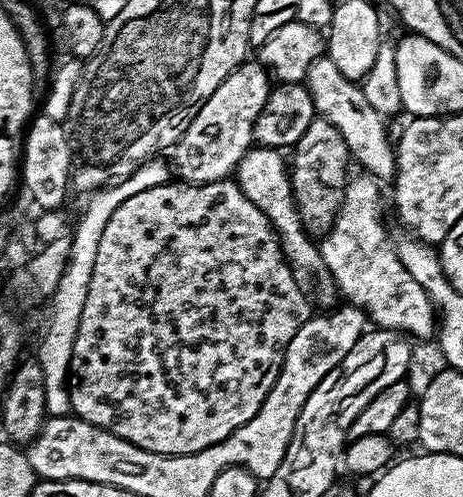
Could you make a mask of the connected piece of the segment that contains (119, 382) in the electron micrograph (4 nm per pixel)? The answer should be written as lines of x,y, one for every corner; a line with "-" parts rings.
230,178
218,179
212,183
168,181
157,185
153,189
145,189
141,193
133,193
133,197
129,197
129,201
121,204
113,212
113,217
109,217
109,225
105,225
105,233
101,233
101,242
97,245
97,262
93,265
93,277
89,280
89,293
85,293
85,305
81,309
81,317
77,325
77,337
73,341
71,373
67,376
71,410
78,418
89,421
89,425
97,425
101,429
105,429
109,433
113,433
141,449
149,449
149,453
161,453
162,455
201,453
201,449
209,449
209,445
217,445
221,441
225,441
225,437
229,437
229,433
241,429
241,425
245,425
245,421
249,421
249,417
253,417
253,413
257,413
257,409
261,409
265,397
269,397
269,389
273,389
273,385
277,381
279,370
285,357
285,349
289,345
289,341
293,341
297,329
301,329
301,325
305,325
308,319
312,318
313,311
311,309
313,310
312,300
309,298
308,292
294,279
291,267
288,265
286,257
283,256
282,246
279,244
276,231
272,227
270,220
267,219
265,213
253,201
249,201
235,181
232,181

